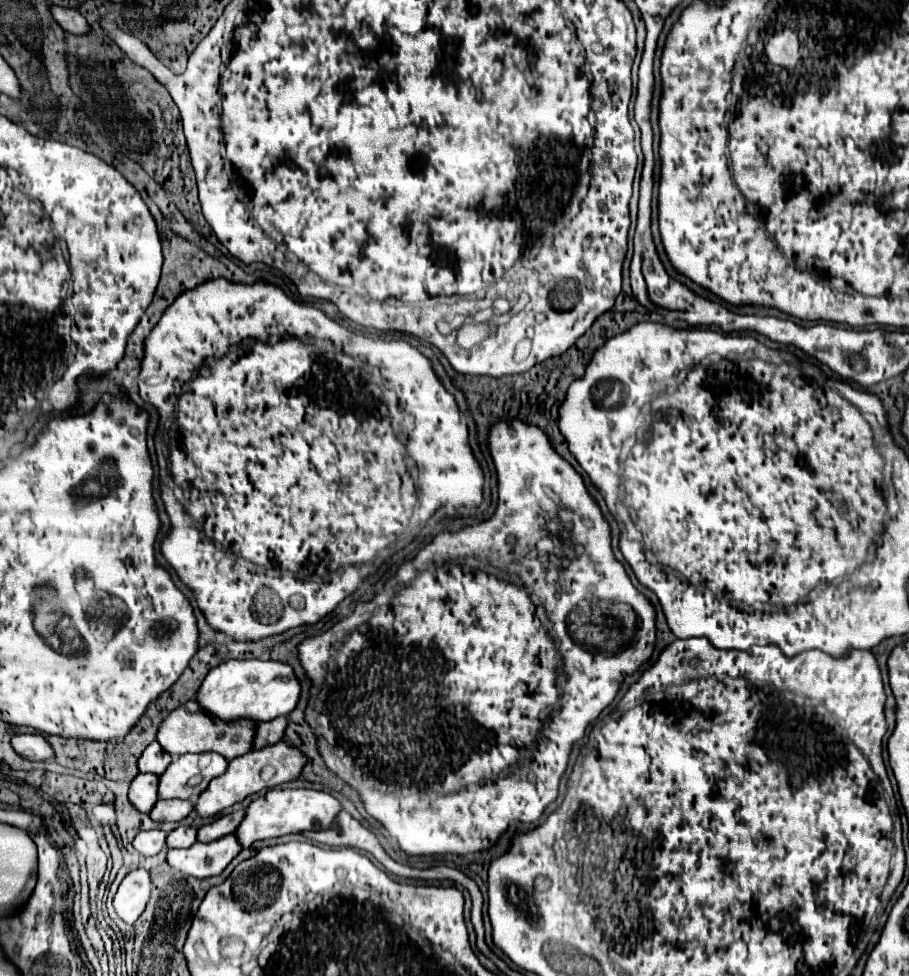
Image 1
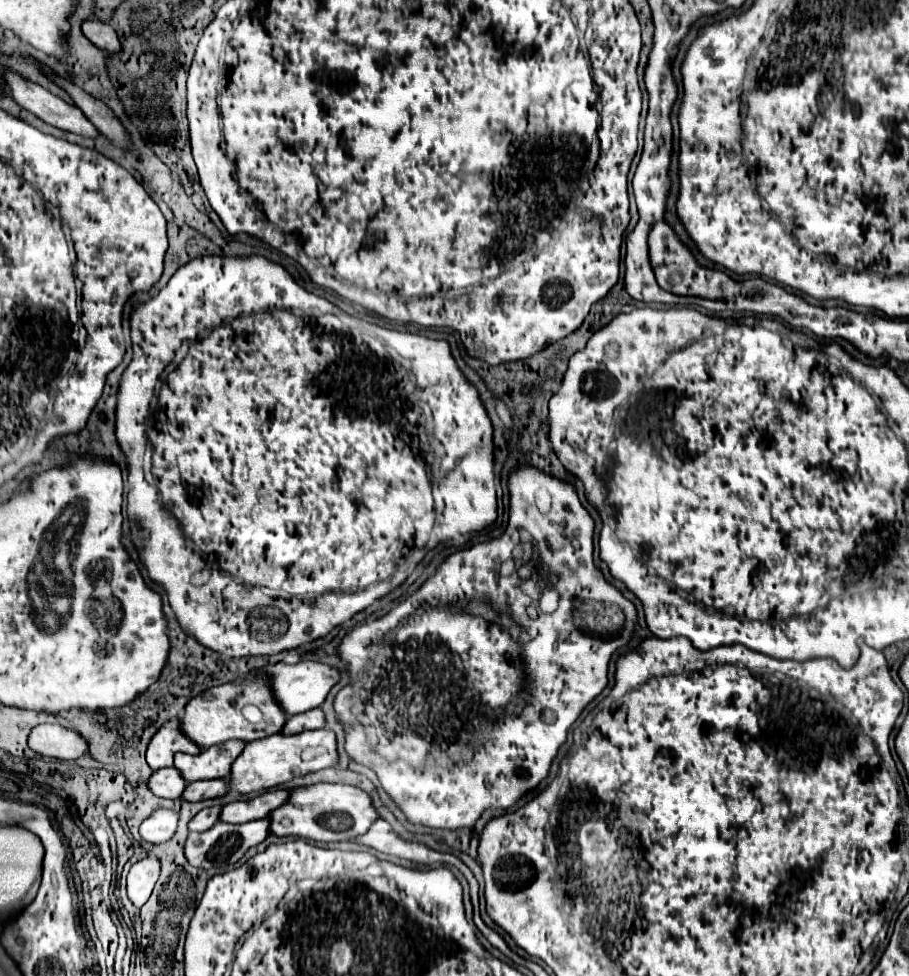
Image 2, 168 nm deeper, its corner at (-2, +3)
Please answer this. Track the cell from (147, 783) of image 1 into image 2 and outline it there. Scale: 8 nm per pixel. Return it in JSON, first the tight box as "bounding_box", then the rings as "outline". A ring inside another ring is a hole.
{"bounding_box":[147,767,185,799],"outline":[[[169,767],[169,769],[153,771],[153,775],[147,781],[147,787],[155,797],[177,799],[181,795],[181,789],[185,789],[185,781],[177,777],[177,771],[173,767]]]}

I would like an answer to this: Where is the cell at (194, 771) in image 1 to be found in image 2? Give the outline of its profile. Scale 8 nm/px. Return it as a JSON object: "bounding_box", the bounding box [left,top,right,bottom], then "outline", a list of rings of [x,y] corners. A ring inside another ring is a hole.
{"bounding_box":[175,741,245,783],"outline":[[[227,741],[203,749],[199,755],[177,753],[175,769],[179,771],[185,783],[223,779],[229,775],[229,765],[237,759],[243,747],[245,745],[241,745],[241,741]]]}

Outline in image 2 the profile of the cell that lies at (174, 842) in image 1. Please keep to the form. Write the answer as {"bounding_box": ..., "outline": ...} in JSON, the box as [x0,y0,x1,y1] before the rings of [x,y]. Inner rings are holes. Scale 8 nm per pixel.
{"bounding_box":[187,807,221,833],"outline":[[[211,807],[211,809],[203,809],[203,811],[199,811],[199,813],[189,821],[187,829],[189,829],[189,831],[199,831],[199,833],[201,833],[201,831],[213,827],[213,825],[217,823],[219,811],[221,811],[221,807]]]}

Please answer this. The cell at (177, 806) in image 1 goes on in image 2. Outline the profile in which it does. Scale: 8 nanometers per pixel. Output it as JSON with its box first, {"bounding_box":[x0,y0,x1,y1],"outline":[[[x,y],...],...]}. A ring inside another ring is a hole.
{"bounding_box":[181,781,225,803],"outline":[[[195,781],[193,785],[187,785],[185,791],[181,793],[181,801],[193,803],[193,801],[205,801],[205,799],[215,799],[225,795],[225,781]]]}

